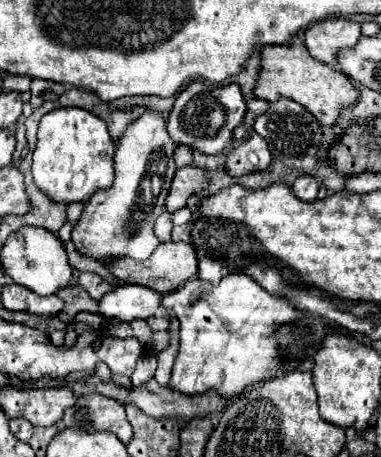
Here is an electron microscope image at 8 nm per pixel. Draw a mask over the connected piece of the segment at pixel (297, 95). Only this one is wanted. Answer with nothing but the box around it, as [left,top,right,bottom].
[255,36,359,128]

